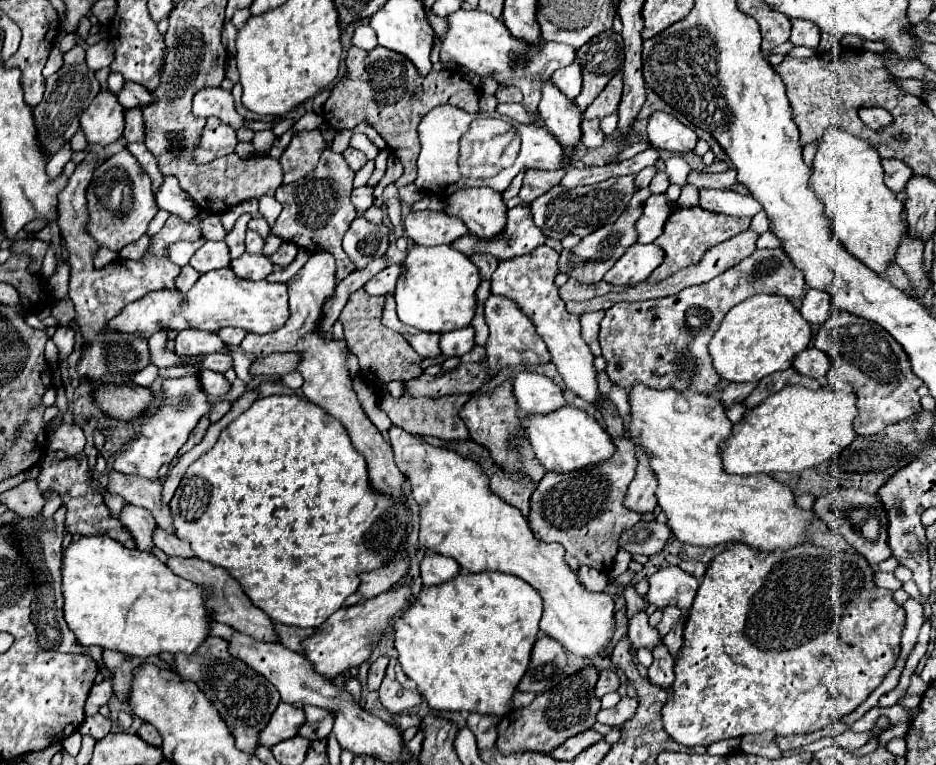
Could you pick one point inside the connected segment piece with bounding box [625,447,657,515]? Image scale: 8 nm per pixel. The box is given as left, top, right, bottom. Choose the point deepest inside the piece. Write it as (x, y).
(640, 498)

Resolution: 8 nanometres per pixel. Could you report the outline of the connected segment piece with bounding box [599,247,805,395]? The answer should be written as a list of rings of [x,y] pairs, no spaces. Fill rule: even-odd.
[[[777,247],[755,249],[753,255],[727,269],[727,273],[721,273],[707,283],[687,287],[675,295],[641,303],[615,303],[611,309],[607,309],[599,333],[599,343],[607,361],[605,371],[613,383],[625,389],[633,387],[635,383],[643,383],[655,389],[693,389],[709,395],[717,389],[719,375],[711,365],[707,345],[719,329],[725,313],[757,293],[775,293],[797,299],[803,295],[803,291],[803,273],[795,269],[783,249]]]

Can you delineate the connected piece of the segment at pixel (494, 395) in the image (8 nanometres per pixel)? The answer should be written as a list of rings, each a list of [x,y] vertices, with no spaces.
[[[505,379],[493,391],[473,393],[471,399],[461,407],[459,417],[465,421],[465,425],[471,433],[471,439],[475,443],[483,445],[491,453],[491,457],[495,459],[495,463],[499,467],[503,467],[505,471],[527,473],[533,479],[533,483],[541,481],[541,477],[545,475],[545,467],[535,459],[531,443],[527,439],[527,433],[523,429],[519,429],[519,407],[513,397],[509,379]]]

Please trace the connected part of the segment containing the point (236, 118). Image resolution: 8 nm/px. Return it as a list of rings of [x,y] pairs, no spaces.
[[[201,89],[193,99],[193,113],[199,117],[217,117],[235,131],[243,127],[245,119],[233,107],[233,95],[225,89]]]

